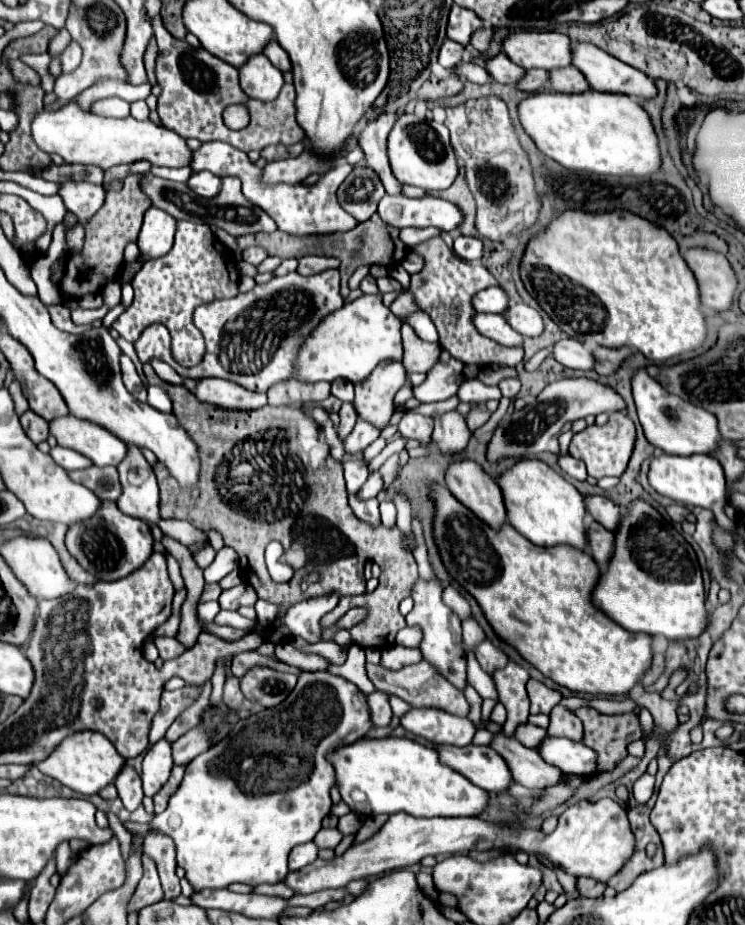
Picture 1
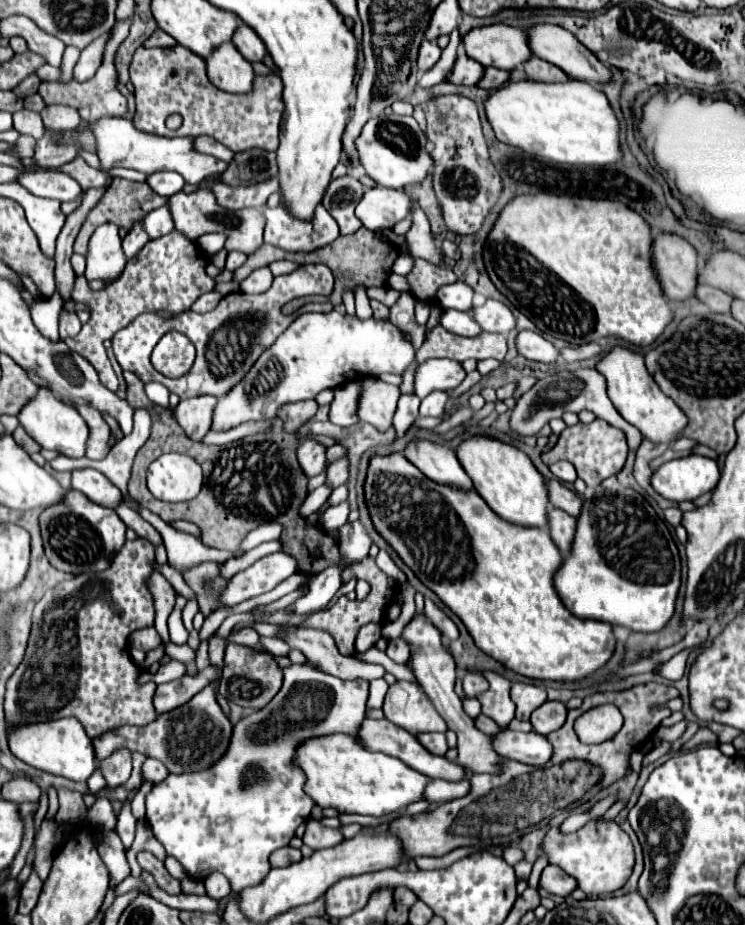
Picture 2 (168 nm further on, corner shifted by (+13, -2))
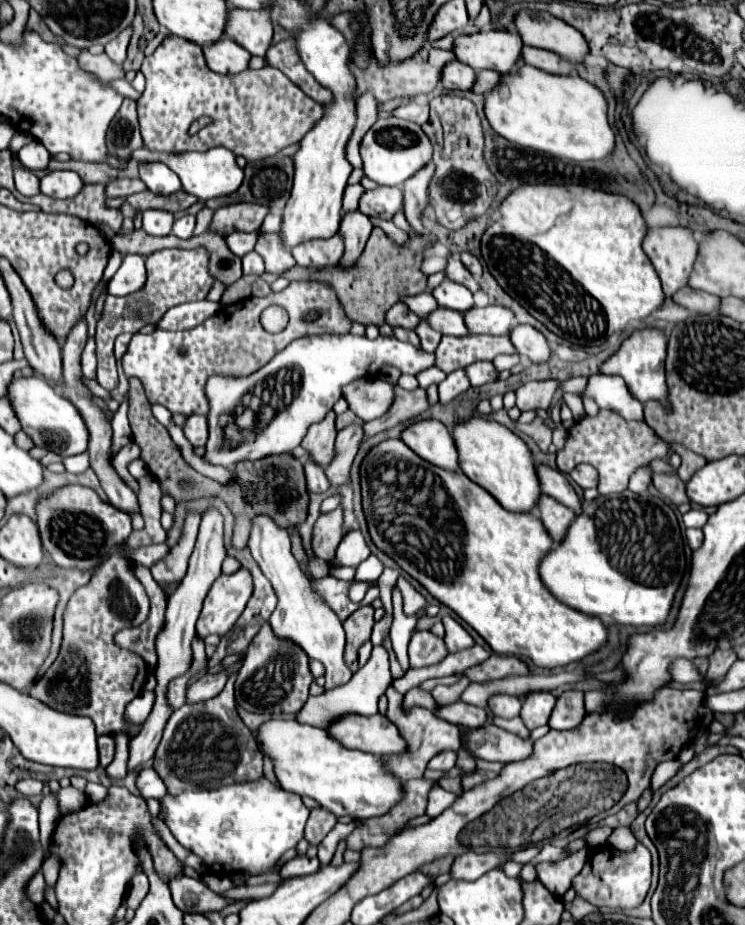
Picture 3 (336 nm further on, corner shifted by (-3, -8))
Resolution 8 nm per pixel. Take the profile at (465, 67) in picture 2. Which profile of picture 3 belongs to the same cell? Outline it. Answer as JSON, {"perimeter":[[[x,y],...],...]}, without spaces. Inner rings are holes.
{"perimeter":[[[454,60],[448,64],[442,72],[442,84],[446,90],[472,90],[476,82],[474,68],[468,68],[468,64],[462,64]]]}

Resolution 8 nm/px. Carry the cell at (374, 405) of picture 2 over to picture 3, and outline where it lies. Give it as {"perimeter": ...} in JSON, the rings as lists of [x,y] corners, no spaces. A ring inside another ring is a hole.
{"perimeter":[[[356,380],[344,388],[344,398],[350,410],[364,422],[382,418],[396,400],[396,386],[386,380]]]}

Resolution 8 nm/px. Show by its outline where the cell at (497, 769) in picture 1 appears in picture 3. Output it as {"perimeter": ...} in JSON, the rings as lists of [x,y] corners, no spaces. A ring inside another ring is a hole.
{"perimeter":[[[348,716],[348,720],[340,720],[336,728],[328,728],[336,740],[340,740],[346,748],[392,756],[406,752],[406,740],[398,732],[398,728],[386,716]]]}

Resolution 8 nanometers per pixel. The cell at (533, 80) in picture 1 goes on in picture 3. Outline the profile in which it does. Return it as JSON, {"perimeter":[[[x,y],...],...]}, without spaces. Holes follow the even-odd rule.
{"perimeter":[[[492,70],[478,72],[478,78],[476,78],[476,84],[474,84],[472,92],[476,92],[476,94],[488,94],[490,88],[496,86],[500,80],[502,80],[502,74],[498,74],[498,72],[492,72]]]}

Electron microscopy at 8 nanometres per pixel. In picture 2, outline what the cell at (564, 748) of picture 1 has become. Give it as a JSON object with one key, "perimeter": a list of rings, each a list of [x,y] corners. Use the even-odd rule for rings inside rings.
{"perimeter":[[[510,728],[492,736],[492,748],[506,760],[530,766],[544,766],[552,756],[552,746],[544,736],[536,732],[514,732]]]}

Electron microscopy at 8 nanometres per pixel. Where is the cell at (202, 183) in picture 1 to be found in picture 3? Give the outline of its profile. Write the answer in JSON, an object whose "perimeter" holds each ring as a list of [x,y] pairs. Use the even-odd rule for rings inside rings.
{"perimeter":[[[140,164],[140,180],[154,194],[170,196],[182,190],[180,178],[166,164]]]}

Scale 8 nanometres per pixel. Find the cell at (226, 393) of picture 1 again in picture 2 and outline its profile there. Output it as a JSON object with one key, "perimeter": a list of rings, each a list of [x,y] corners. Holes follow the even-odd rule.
{"perimeter":[[[196,396],[196,398],[182,400],[174,410],[176,422],[186,432],[188,438],[200,440],[210,430],[214,406],[216,406],[214,396]]]}

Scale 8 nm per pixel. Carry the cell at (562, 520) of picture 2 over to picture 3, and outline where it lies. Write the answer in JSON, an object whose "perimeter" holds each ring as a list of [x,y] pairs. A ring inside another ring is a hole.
{"perimeter":[[[544,494],[540,498],[540,518],[542,518],[542,524],[546,526],[546,530],[550,532],[552,540],[556,544],[562,544],[576,514],[570,508],[564,508],[560,502],[556,502]]]}

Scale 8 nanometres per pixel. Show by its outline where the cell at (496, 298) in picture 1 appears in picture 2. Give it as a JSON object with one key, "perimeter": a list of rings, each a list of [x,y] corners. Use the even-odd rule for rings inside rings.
{"perimeter":[[[454,282],[448,286],[442,286],[436,292],[436,300],[442,308],[452,308],[452,310],[472,310],[472,288],[464,282]]]}

